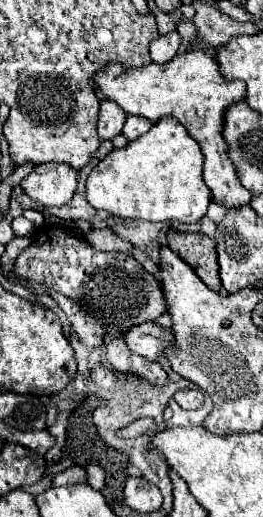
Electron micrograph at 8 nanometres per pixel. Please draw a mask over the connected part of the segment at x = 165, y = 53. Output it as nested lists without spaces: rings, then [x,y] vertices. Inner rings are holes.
[[[176,29],[166,33],[166,35],[160,35],[156,41],[150,43],[150,57],[152,57],[152,61],[160,63],[160,65],[168,63],[176,55],[176,51],[180,47],[180,41],[182,39],[180,39]]]

